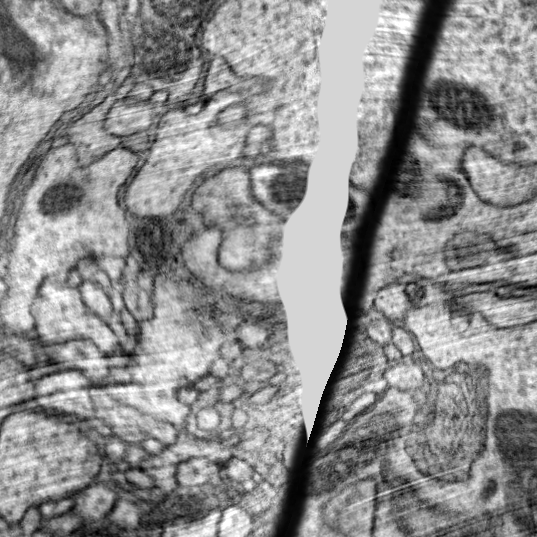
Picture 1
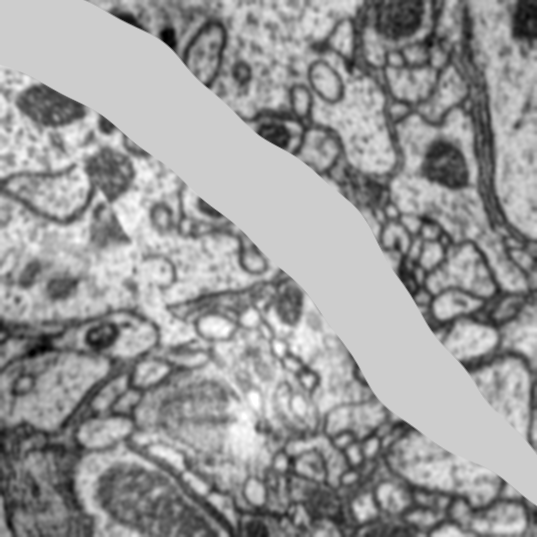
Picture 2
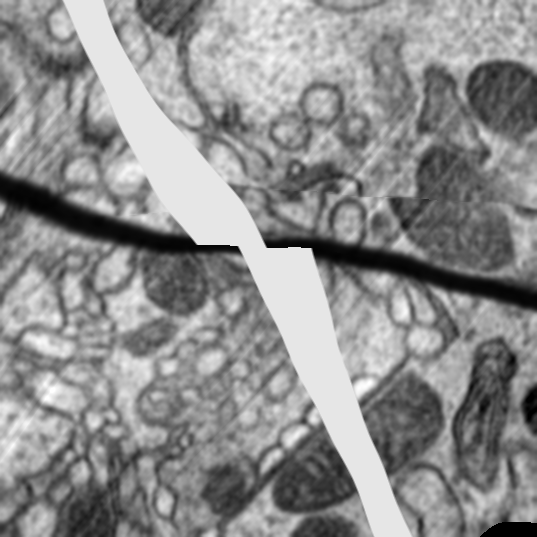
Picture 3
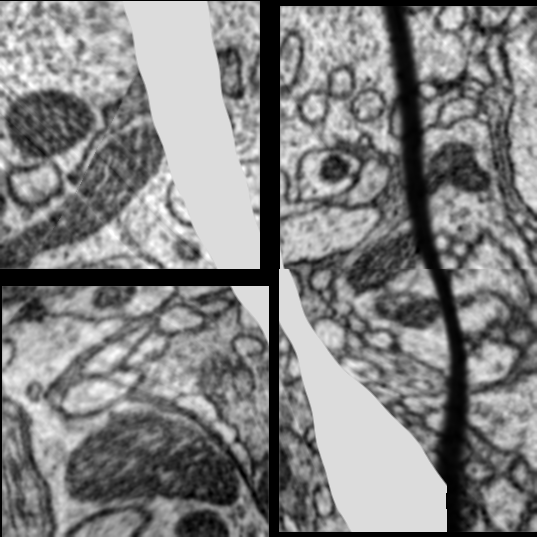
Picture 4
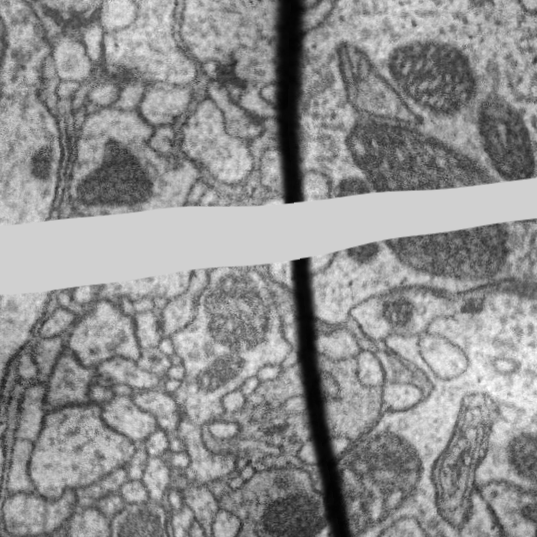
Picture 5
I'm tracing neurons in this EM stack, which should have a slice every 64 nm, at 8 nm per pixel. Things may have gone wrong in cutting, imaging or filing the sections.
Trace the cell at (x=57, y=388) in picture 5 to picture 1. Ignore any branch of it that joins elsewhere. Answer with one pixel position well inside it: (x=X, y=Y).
(x=1, y=387)

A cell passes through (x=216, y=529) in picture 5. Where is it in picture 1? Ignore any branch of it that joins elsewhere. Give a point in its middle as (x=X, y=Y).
(x=234, y=527)

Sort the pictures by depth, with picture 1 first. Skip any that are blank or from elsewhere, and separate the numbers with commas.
1, 2, 4, 3, 5

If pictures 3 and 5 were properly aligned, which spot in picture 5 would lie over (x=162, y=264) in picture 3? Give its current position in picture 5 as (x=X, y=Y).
(x=225, y=305)

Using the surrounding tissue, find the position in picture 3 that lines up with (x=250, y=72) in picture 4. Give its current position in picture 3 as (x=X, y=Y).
(x=414, y=100)

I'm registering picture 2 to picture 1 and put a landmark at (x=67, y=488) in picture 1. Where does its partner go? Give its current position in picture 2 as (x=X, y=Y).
(x=422, y=485)

